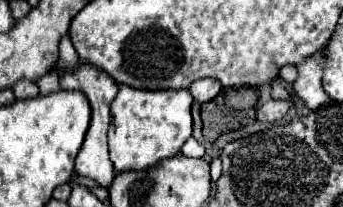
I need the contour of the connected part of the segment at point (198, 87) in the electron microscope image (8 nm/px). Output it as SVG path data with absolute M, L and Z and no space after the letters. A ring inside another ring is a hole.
M198 79L188 89L198 103L206 103L206 101L212 101L222 91L222 85L216 79Z

